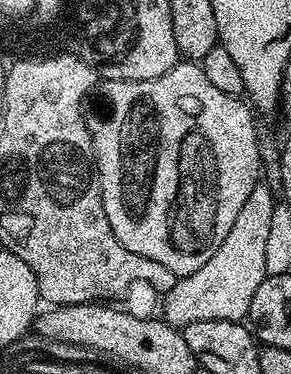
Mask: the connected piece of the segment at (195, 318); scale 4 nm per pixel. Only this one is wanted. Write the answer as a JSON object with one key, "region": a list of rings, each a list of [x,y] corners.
{"region":[[[258,183],[239,210],[239,219],[235,219],[231,231],[227,231],[227,239],[219,243],[219,251],[215,251],[199,271],[178,277],[175,287],[164,294],[163,319],[168,325],[184,327],[203,323],[203,319],[244,322],[248,318],[251,299],[255,299],[255,291],[259,291],[259,283],[263,283],[267,275],[267,234],[274,204],[272,191],[265,183]]]}

